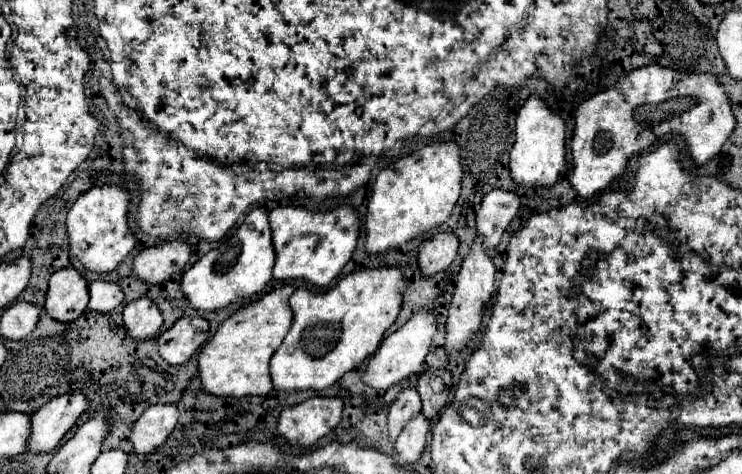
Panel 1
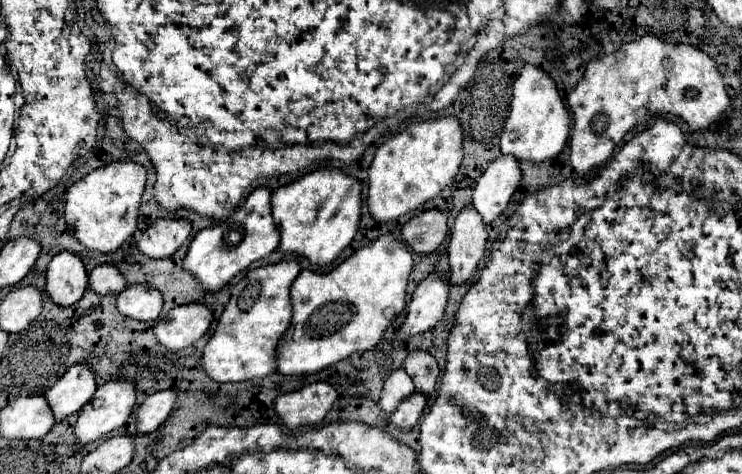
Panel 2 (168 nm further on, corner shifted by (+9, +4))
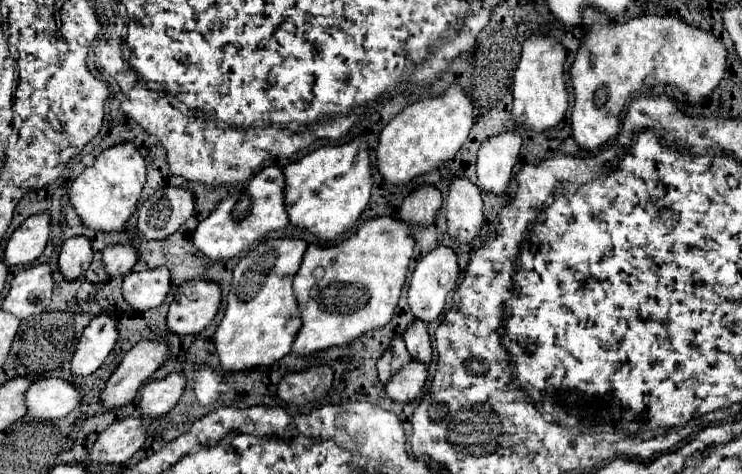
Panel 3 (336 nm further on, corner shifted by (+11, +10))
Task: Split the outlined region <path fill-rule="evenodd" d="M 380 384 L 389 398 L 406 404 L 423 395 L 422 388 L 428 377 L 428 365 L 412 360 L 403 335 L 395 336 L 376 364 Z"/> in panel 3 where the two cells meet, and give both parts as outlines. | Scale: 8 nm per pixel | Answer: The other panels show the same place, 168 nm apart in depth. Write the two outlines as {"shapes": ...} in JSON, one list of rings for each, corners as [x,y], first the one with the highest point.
{"shapes":[[[[403,335],[395,336],[376,364],[380,384],[388,383],[391,376],[396,375],[397,371],[400,371],[401,367],[404,367],[411,360]]],[[[411,360],[384,385],[386,394],[392,401],[403,405],[420,398],[423,395],[421,389],[428,377],[428,369],[428,365]]]]}

